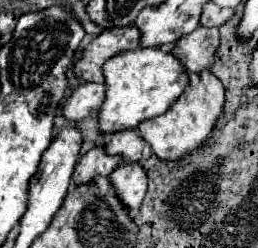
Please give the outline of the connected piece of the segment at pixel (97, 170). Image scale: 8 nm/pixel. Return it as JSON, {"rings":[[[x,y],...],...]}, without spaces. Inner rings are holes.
{"rings":[[[92,148],[76,164],[72,180],[76,186],[92,184],[94,178],[98,178],[98,176],[110,176],[110,172],[114,168],[118,168],[118,164],[120,164],[120,160],[106,156],[106,152],[102,152],[102,148]]]}

